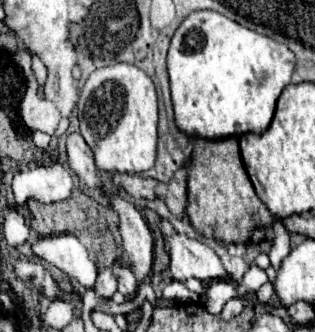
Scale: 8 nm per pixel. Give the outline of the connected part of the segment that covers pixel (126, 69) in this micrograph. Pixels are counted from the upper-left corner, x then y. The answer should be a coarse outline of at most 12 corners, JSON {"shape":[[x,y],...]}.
{"shape":[[134,64],[94,70],[80,134],[100,170],[154,166],[158,96]]}

